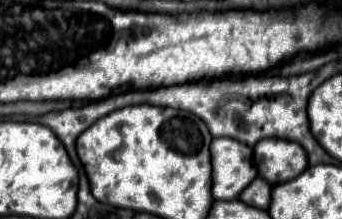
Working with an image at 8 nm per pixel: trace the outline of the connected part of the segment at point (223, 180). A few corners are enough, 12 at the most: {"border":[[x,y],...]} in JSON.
{"border":[[216,137],[212,197],[236,199],[256,177],[252,149]]}

